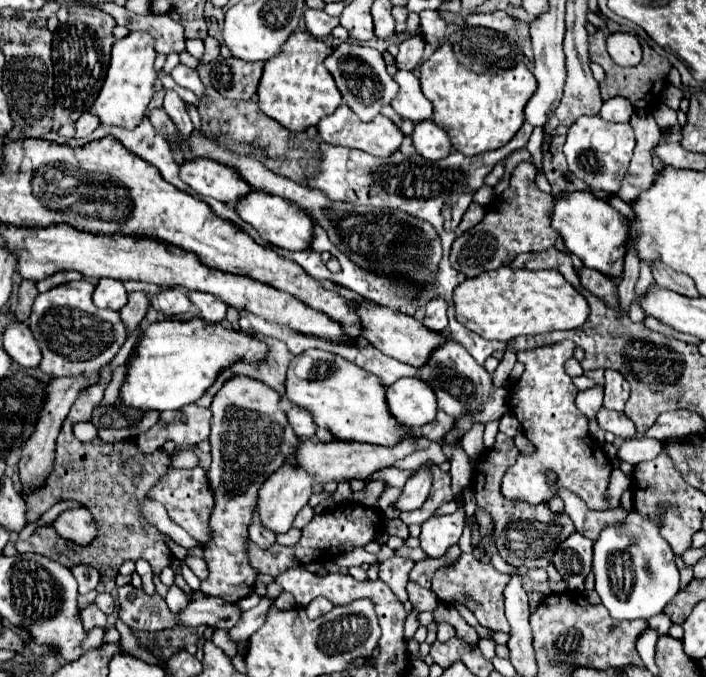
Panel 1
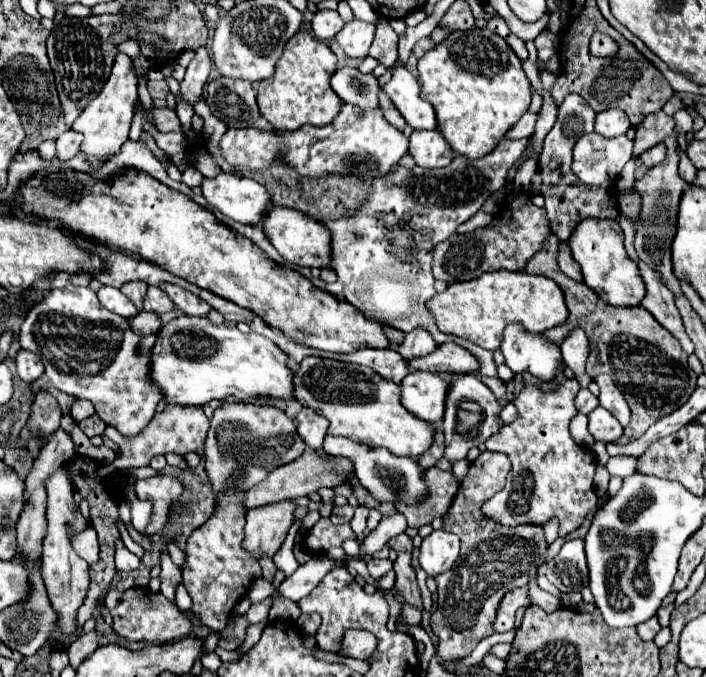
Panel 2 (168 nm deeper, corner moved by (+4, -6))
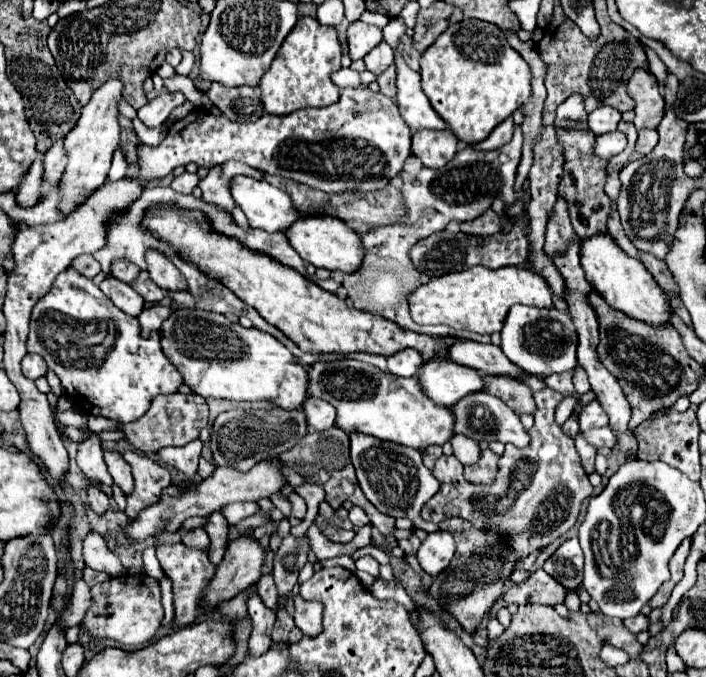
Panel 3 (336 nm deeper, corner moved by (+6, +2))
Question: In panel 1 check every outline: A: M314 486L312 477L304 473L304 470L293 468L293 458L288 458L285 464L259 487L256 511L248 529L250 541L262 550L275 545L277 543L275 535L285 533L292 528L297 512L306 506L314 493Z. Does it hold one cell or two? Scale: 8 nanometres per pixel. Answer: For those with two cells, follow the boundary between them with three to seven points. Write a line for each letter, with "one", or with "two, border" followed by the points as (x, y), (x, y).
A: two, border (256, 510), (259, 522), (275, 534)

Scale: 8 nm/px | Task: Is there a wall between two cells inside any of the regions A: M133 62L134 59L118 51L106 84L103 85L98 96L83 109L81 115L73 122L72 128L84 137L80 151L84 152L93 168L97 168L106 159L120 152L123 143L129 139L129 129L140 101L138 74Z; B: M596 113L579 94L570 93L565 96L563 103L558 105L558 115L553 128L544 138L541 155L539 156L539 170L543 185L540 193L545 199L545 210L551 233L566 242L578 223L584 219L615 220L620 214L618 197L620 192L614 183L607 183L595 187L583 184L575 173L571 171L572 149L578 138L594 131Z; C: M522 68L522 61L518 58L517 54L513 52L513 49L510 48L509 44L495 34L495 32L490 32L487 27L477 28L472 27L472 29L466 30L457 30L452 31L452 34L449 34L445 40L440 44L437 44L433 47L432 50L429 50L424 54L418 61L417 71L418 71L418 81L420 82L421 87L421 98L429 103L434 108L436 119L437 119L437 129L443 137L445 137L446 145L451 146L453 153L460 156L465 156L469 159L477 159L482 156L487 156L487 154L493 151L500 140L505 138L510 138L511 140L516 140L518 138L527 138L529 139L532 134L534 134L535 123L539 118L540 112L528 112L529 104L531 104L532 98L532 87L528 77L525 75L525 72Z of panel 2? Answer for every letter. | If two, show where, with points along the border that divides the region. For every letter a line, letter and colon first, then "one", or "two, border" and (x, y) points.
A: one
B: one
C: two, border (527, 111), (505, 134), (506, 137)

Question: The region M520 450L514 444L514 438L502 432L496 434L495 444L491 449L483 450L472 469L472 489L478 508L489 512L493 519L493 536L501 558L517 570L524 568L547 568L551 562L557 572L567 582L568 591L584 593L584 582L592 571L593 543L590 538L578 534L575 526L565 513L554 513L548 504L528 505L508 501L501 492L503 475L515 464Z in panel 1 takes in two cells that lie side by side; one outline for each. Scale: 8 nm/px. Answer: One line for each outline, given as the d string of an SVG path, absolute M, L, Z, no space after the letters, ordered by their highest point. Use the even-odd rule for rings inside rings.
M502 432L496 434L495 444L491 449L483 450L472 469L472 489L478 508L489 512L493 519L493 536L501 558L517 570L524 568L547 568L552 562L559 543L570 534L576 532L575 526L565 513L554 513L548 504L528 505L516 501L508 501L501 492L503 475L512 464L515 464L520 450L514 444L514 438Z
M574 532L559 543L552 554L552 563L567 582L568 591L584 593L584 582L592 571L593 543L590 538Z

